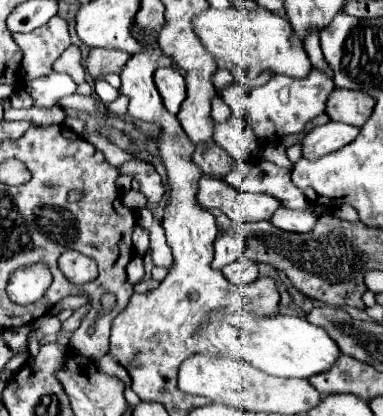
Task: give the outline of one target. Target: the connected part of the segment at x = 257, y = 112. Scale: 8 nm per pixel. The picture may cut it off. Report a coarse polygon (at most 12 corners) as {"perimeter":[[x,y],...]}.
{"perimeter":[[312,68],[222,100],[262,142],[302,132],[324,112],[334,80]]}

